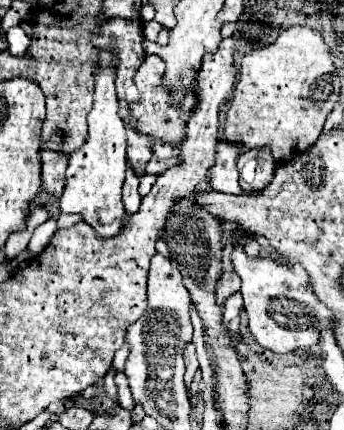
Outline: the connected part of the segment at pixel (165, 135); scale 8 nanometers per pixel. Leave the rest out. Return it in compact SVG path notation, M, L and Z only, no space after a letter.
M147 59L137 69L137 75L135 75L135 85L137 85L139 93L141 93L141 101L131 105L131 117L135 121L135 129L145 133L145 135L151 135L155 139L163 139L167 143L179 143L185 137L185 125L187 125L187 119L189 119L191 107L195 103L193 89L187 93L187 97L185 97L181 107L171 107L171 103L167 99L167 93L165 93L163 85L161 85L161 77L163 75L151 75L151 71L153 71L153 65Z

